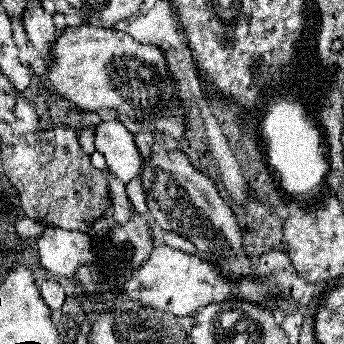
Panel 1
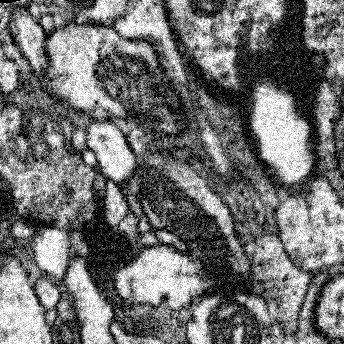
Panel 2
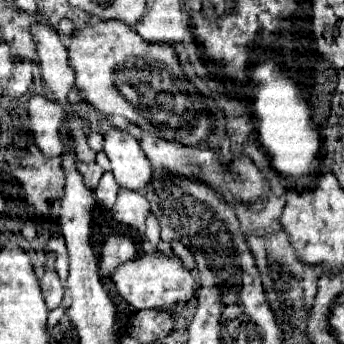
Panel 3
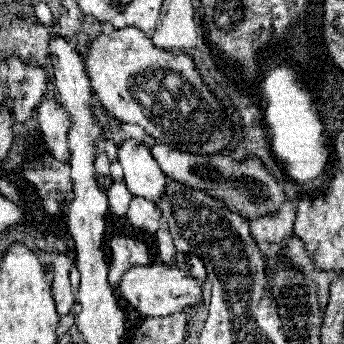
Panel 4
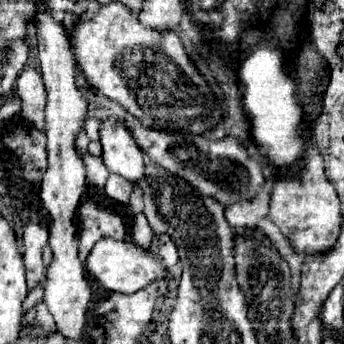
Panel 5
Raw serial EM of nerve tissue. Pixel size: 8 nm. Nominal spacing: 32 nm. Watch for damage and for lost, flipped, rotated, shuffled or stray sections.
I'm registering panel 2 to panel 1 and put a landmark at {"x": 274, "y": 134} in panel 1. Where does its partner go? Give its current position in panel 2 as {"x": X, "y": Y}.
{"x": 263, "y": 126}

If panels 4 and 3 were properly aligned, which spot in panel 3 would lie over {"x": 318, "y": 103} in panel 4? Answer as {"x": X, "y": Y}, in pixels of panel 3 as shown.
{"x": 305, "y": 93}

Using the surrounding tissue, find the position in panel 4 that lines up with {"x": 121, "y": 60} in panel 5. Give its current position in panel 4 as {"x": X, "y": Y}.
{"x": 138, "y": 83}

